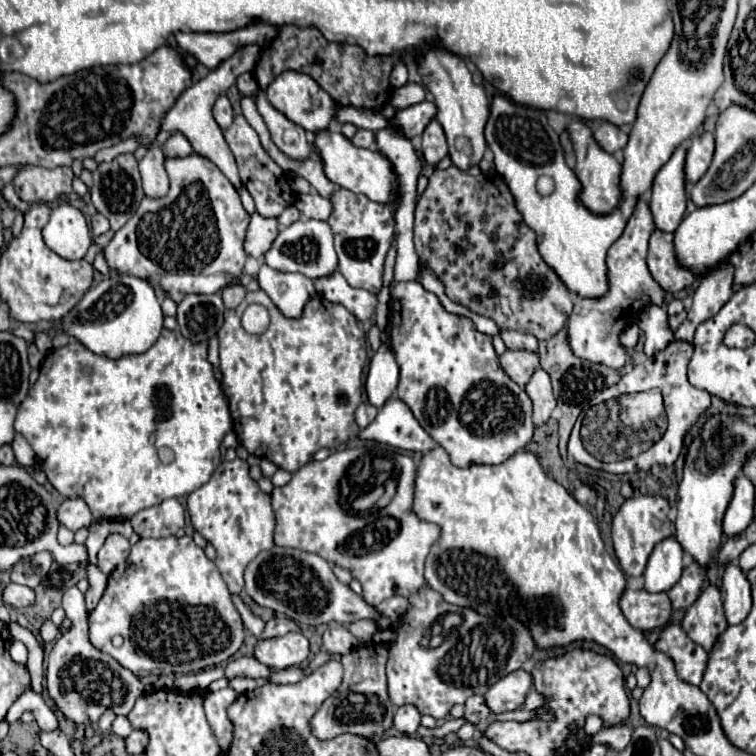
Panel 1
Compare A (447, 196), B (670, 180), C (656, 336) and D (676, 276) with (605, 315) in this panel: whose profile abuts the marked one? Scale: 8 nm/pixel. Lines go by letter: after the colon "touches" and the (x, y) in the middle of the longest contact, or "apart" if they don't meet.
A: touches (570, 313)
B: touches (652, 218)
C: touches (647, 306)
D: touches (648, 267)

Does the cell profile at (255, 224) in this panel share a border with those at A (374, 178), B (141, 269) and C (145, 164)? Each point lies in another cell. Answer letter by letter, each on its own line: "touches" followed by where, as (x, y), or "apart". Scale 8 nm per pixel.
A: apart
B: touches (244, 237)
C: apart

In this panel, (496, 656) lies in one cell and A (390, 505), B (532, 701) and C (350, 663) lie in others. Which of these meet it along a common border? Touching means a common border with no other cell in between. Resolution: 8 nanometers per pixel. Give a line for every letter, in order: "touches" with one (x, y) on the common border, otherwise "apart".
A: touches (417, 590)
B: apart
C: touches (387, 680)

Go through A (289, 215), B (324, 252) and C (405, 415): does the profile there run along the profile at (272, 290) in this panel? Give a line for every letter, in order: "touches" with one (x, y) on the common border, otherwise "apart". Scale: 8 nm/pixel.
A: apart
B: touches (288, 271)
C: apart

